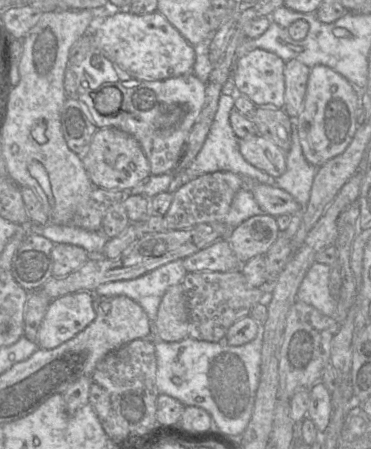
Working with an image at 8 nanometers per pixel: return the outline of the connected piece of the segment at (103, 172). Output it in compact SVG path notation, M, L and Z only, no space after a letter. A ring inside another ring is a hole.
M115 128L98 129L88 152L81 159L92 184L106 190L128 191L151 175L150 163L140 143L130 134Z

